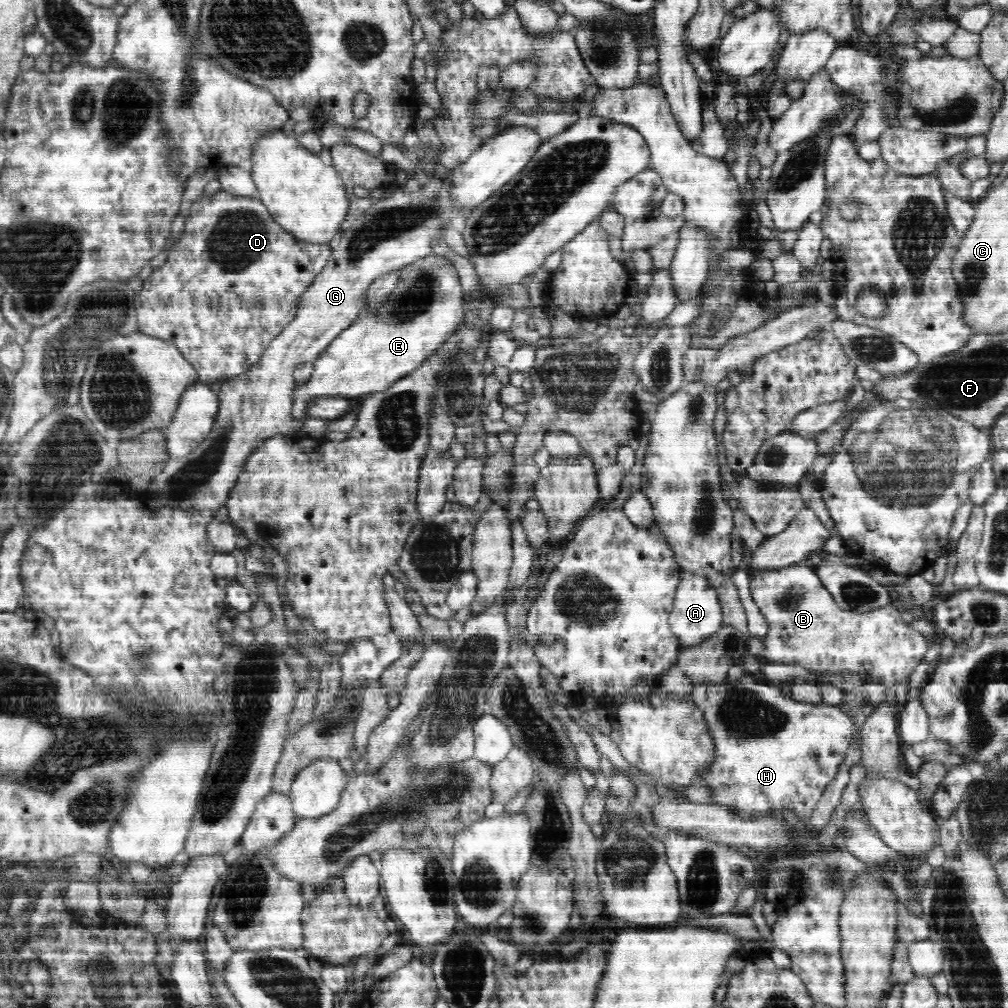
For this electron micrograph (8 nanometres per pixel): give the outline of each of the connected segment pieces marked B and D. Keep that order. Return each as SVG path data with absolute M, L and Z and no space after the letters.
M807 560L778 570L758 571L755 577L750 578L749 589L754 602L759 607L760 612L763 614L769 625L769 631L767 632L766 636L762 638L764 654L766 654L764 660L766 660L766 663L778 662L778 664L798 665L809 669L810 672L816 672L818 674L841 675L842 672L852 672L855 675L859 675L865 681L865 683L879 682L880 684L884 684L890 693L892 686L896 686L896 684L900 684L900 682L904 682L904 680L909 678L910 674L912 674L915 668L920 663L924 662L930 642L921 632L918 632L917 629L910 628L910 625L902 619L900 616L900 607L898 607L896 604L890 604L880 608L875 608L874 610L865 612L864 614L856 613L855 611L842 610L835 603L833 596L821 583L821 580L815 573L814 566Z
M219 191L214 196L200 197L192 205L190 216L185 220L186 228L180 240L168 251L167 261L158 270L154 269L154 274L144 282L142 289L135 293L138 331L174 343L185 359L193 364L200 383L211 385L218 380L230 379L246 372L252 364L256 364L271 340L296 317L301 296L330 260L331 244L310 244L295 239L281 228L268 212L267 207L259 199L232 196L226 191Z

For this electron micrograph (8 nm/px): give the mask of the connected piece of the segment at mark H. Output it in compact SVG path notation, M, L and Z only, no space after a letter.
M753 674L744 678L716 684L694 686L691 695L705 717L710 736L714 739L714 757L699 774L699 785L711 792L710 802L732 808L734 815L744 818L765 818L774 810L792 810L800 822L813 814L820 796L825 794L838 769L844 762L852 742L853 723L840 705L824 702L810 704L786 698L777 686L756 684Z

